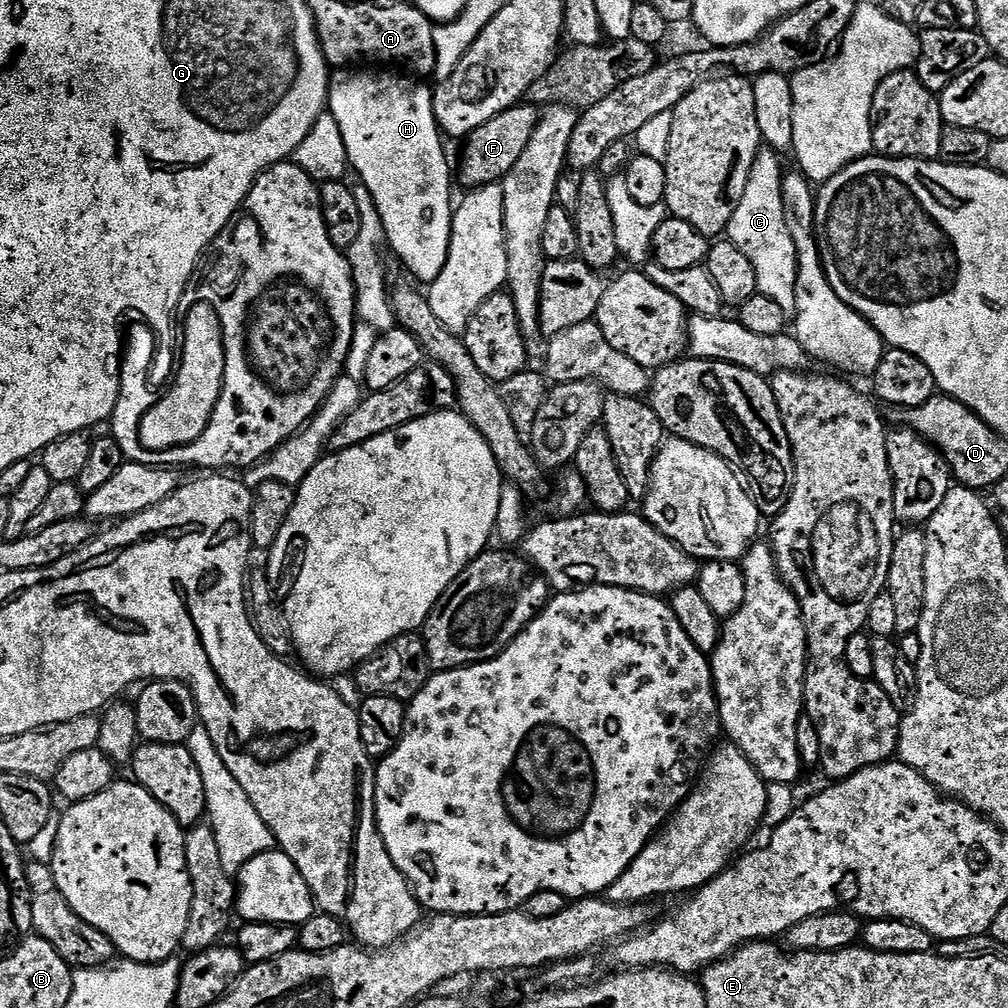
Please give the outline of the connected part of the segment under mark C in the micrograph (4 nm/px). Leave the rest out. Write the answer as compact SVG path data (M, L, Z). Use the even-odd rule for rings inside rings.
M761 147L760 152L756 155L754 166L750 170L750 182L746 182L746 194L742 194L742 202L738 202L738 210L734 210L734 218L730 218L728 223L727 239L734 242L734 246L738 246L738 250L742 250L742 254L746 254L746 258L750 258L751 264L754 266L754 274L758 274L757 293L766 298L770 298L773 302L778 302L778 306L782 306L782 310L789 314L795 313L796 310L796 279L798 278L798 254L794 246L794 238L790 238L790 226L786 226L786 210L784 209L784 199L782 198L782 182L786 175L786 168L780 165L781 157L773 152L771 148Z

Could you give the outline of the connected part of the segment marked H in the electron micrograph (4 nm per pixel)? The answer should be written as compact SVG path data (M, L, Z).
M392 70L364 71L368 72L356 72L331 85L327 111L338 122L338 130L342 130L342 142L346 142L351 171L360 175L359 183L370 190L378 206L387 247L396 251L397 258L408 267L413 281L421 280L416 282L427 286L436 281L438 274L442 274L442 266L446 266L454 211L454 172L448 169L448 156L444 153L443 144L445 141L436 122L432 105L433 89L427 88L424 82L411 84L407 75Z

